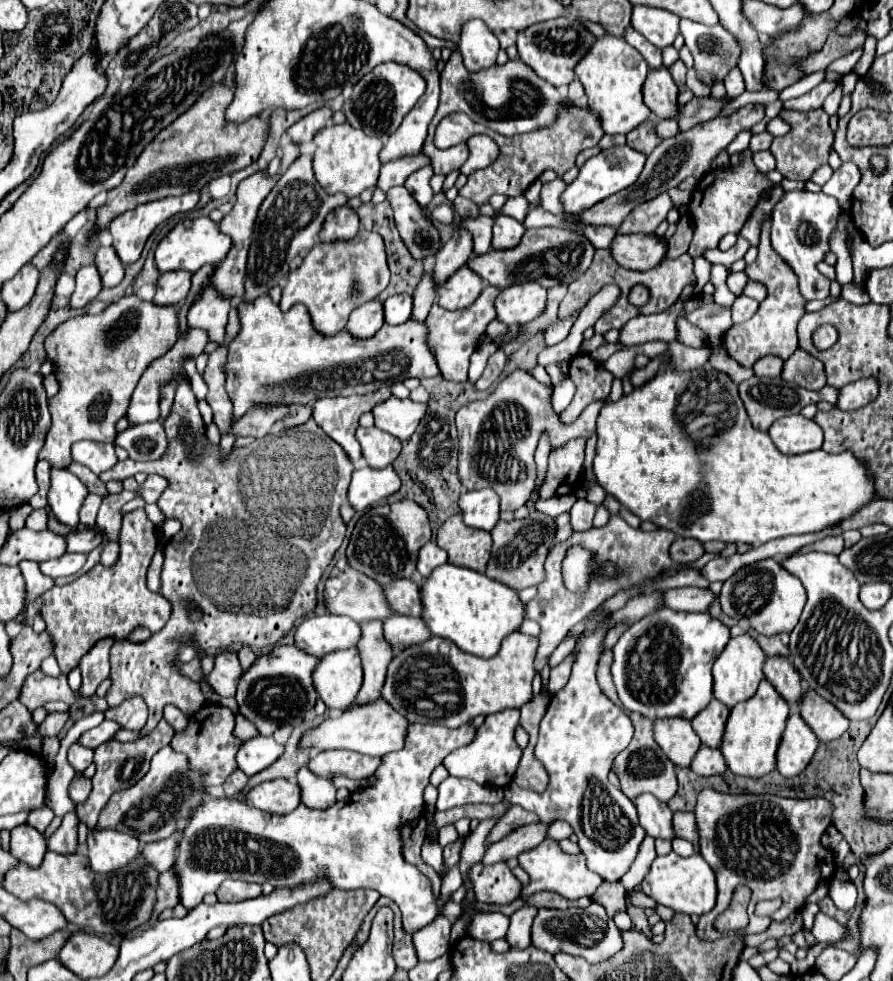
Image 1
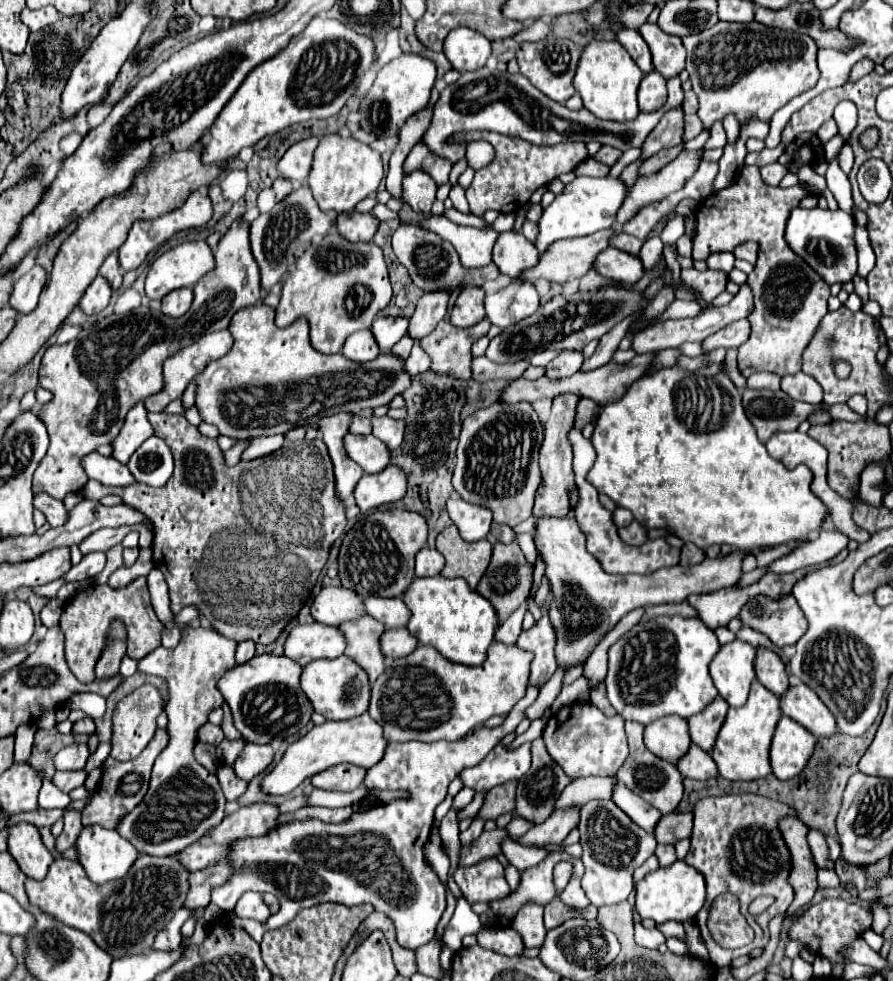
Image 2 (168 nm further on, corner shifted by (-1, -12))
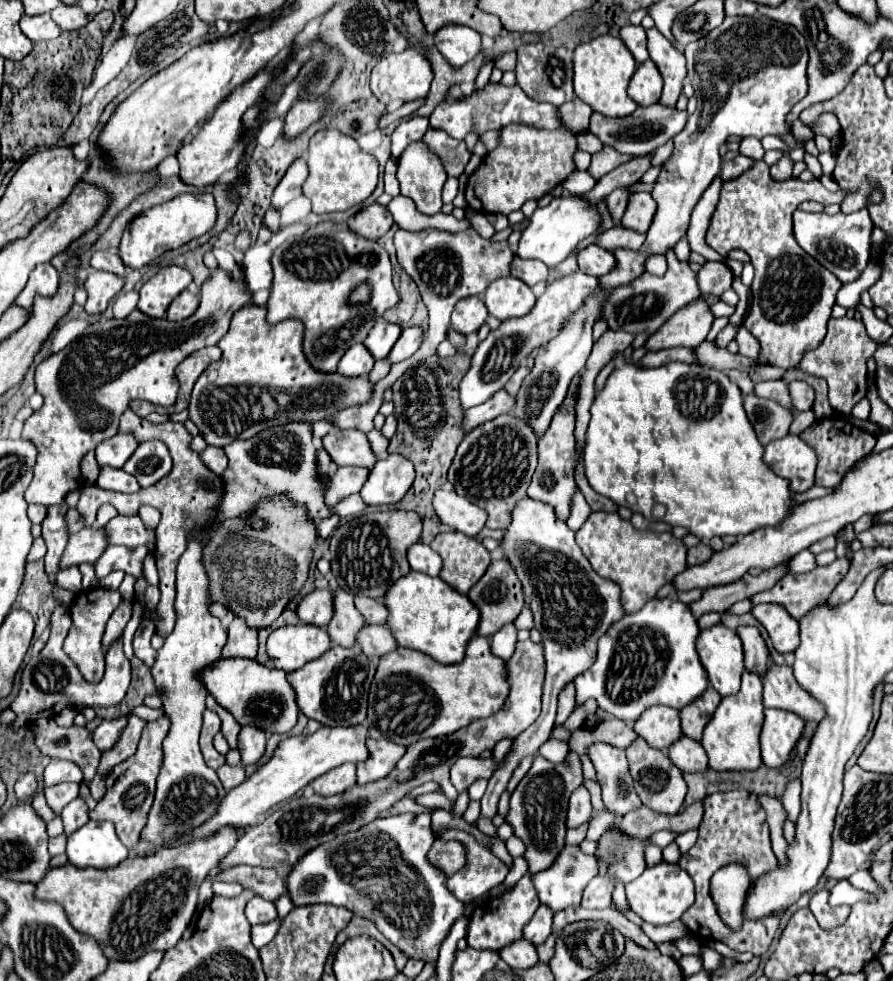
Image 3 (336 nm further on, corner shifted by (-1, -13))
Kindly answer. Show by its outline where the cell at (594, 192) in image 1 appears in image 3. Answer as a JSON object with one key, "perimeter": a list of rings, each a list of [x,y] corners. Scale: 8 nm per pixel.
{"perimeter":[[[577,196],[569,198],[553,198],[553,202],[545,208],[537,208],[529,218],[527,228],[521,232],[521,240],[517,244],[517,256],[523,260],[541,260],[547,266],[561,264],[567,254],[589,234],[593,234],[601,224],[599,212],[595,206],[589,206],[585,200]]]}

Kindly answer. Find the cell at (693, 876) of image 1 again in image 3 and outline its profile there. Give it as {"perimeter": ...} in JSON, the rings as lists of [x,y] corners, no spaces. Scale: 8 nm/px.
{"perimeter":[[[667,862],[645,868],[645,872],[639,878],[625,884],[625,892],[631,910],[637,912],[649,924],[669,924],[679,920],[695,900],[695,886],[691,876],[685,870],[681,870],[677,864],[667,864]]]}

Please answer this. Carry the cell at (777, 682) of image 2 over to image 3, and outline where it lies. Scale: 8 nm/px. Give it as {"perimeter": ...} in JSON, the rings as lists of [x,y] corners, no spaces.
{"perimeter":[[[741,626],[741,628],[737,628],[737,634],[743,642],[745,668],[749,672],[755,672],[761,676],[767,670],[767,662],[769,662],[769,652],[767,652],[765,640],[761,638],[761,634],[755,626]]]}

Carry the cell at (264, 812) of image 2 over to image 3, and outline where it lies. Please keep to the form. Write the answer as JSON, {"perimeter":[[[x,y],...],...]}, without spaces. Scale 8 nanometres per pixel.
{"perimeter":[[[221,828],[209,840],[195,840],[177,848],[165,848],[151,856],[127,858],[117,868],[107,868],[107,870],[97,870],[97,868],[83,870],[71,864],[51,868],[47,876],[37,884],[35,896],[41,900],[59,902],[71,926],[81,934],[93,936],[109,960],[137,960],[151,950],[169,950],[181,940],[185,928],[191,922],[191,916],[195,914],[197,890],[201,882],[205,880],[209,870],[215,868],[219,860],[223,860],[229,854],[229,850],[235,846],[237,836],[239,830]]]}

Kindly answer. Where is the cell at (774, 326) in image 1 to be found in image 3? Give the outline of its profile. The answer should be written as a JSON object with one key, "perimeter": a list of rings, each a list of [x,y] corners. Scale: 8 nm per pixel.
{"perimeter":[[[755,162],[739,178],[723,182],[719,204],[707,230],[707,244],[724,257],[733,249],[745,250],[751,256],[755,278],[751,284],[751,306],[743,326],[761,344],[759,364],[795,368],[803,354],[817,348],[825,338],[835,294],[843,284],[799,248],[797,240],[791,236],[791,216],[805,200],[815,200],[825,206],[841,204],[845,196],[845,190],[825,190],[819,180],[803,182],[799,178],[789,178],[777,182],[771,178],[765,162]]]}

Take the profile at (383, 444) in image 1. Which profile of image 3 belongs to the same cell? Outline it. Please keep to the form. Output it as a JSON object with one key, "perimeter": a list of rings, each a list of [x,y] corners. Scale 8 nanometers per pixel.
{"perimeter":[[[333,430],[323,438],[323,448],[337,466],[373,468],[375,464],[369,440],[359,430]]]}

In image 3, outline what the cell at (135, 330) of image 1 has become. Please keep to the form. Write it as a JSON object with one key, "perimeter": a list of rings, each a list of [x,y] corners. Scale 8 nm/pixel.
{"perimeter":[[[217,268],[215,272],[211,272],[211,278],[203,284],[203,290],[201,290],[201,304],[199,304],[197,312],[195,312],[191,318],[187,318],[187,320],[183,320],[183,322],[169,322],[169,320],[155,320],[155,318],[149,318],[149,316],[141,314],[139,310],[135,310],[135,312],[129,314],[125,320],[107,320],[105,324],[93,324],[93,326],[89,326],[89,328],[85,330],[85,334],[79,336],[77,340],[73,340],[65,350],[61,350],[61,352],[57,352],[57,354],[53,354],[53,356],[49,356],[49,358],[45,358],[45,360],[37,366],[37,370],[35,370],[35,388],[37,388],[37,392],[45,398],[45,404],[41,406],[41,410],[33,412],[33,414],[23,422],[23,432],[21,432],[21,438],[23,438],[23,440],[33,440],[33,444],[35,444],[35,448],[37,448],[37,464],[35,464],[35,470],[33,470],[33,480],[31,480],[31,484],[29,484],[27,492],[25,492],[27,504],[43,504],[43,506],[61,504],[69,492],[77,490],[77,488],[81,486],[81,472],[79,472],[81,458],[83,458],[89,450],[95,450],[97,444],[101,444],[103,440],[107,440],[107,438],[111,438],[111,436],[117,434],[119,416],[129,408],[129,402],[131,402],[131,400],[139,398],[139,400],[147,400],[147,402],[151,402],[151,404],[155,404],[155,406],[171,406],[171,404],[177,400],[177,390],[179,390],[179,382],[177,382],[177,378],[175,378],[175,368],[177,368],[189,354],[193,354],[195,350],[205,348],[205,346],[215,346],[215,344],[227,334],[231,316],[233,316],[241,306],[245,306],[249,300],[251,300],[251,294],[249,294],[249,290],[247,290],[247,286],[245,286],[245,280],[237,280],[237,282],[235,282],[235,280],[231,280],[223,270]]]}

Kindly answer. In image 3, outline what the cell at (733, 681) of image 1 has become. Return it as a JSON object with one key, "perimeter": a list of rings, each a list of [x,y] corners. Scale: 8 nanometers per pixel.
{"perimeter":[[[723,624],[709,626],[697,636],[697,652],[711,686],[721,696],[731,696],[739,692],[745,666],[743,644],[737,632],[725,628]]]}

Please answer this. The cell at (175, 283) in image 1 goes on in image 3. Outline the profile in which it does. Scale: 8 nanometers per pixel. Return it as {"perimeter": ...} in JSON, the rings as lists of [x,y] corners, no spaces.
{"perimeter":[[[185,290],[181,292],[181,296],[177,296],[177,300],[173,300],[173,304],[167,310],[167,318],[173,322],[183,322],[187,320],[199,306],[199,296]]]}

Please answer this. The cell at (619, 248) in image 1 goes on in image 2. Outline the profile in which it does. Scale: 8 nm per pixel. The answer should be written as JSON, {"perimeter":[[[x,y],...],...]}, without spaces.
{"perimeter":[[[607,247],[601,251],[601,255],[595,261],[595,269],[613,281],[623,281],[623,283],[637,283],[643,273],[643,261],[635,255],[629,255],[625,251],[617,251],[613,247]]]}

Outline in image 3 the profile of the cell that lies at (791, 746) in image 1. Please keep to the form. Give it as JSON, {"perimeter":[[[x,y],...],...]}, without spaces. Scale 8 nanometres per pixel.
{"perimeter":[[[765,710],[765,722],[761,730],[761,760],[769,768],[781,768],[799,736],[803,734],[805,720],[787,710]]]}

